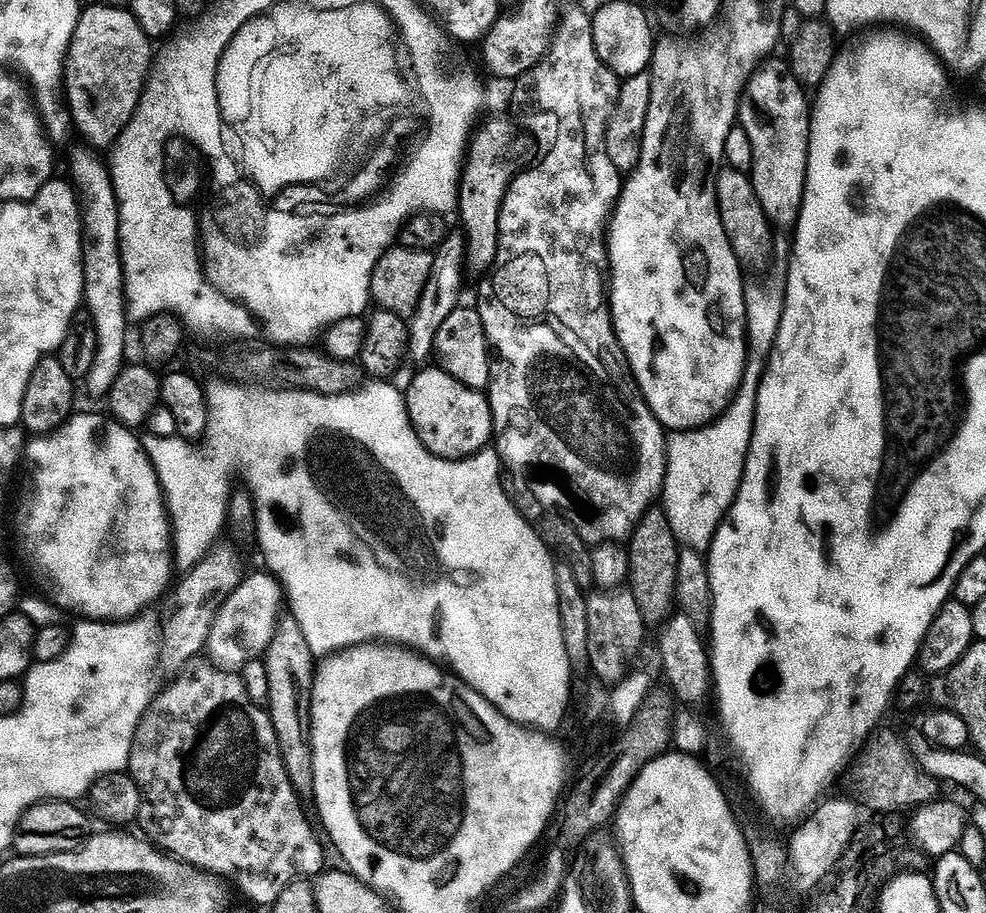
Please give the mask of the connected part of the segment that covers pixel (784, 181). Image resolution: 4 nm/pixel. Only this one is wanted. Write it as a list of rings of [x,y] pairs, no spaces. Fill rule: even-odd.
[[[771,64],[757,70],[752,75],[752,79],[748,81],[748,85],[744,87],[744,95],[738,113],[738,124],[749,136],[752,147],[750,179],[758,202],[764,213],[768,215],[769,225],[776,227],[777,224],[780,228],[792,230],[800,221],[800,211],[804,205],[804,187],[808,177],[808,139],[812,125],[810,100],[809,97],[808,100],[804,97],[805,89],[796,81],[796,77],[785,65],[783,68],[780,64]]]

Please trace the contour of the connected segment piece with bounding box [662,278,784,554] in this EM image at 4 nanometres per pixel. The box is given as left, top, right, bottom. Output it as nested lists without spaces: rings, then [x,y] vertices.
[[[756,278],[744,281],[744,305],[748,322],[748,360],[744,376],[731,404],[719,420],[691,432],[672,432],[667,437],[668,473],[664,479],[662,507],[668,513],[668,525],[677,541],[685,549],[704,554],[711,549],[712,539],[724,523],[736,500],[740,480],[744,477],[744,463],[752,441],[752,427],[756,421],[758,390],[768,369],[768,360],[776,348],[776,335],[784,313],[784,292],[776,288],[760,288]]]

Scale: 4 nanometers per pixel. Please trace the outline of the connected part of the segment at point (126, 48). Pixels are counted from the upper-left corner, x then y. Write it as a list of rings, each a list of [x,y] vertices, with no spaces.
[[[96,2],[93,8],[85,7],[80,14],[80,21],[74,30],[74,38],[68,47],[66,65],[66,104],[70,109],[75,129],[84,135],[93,149],[111,149],[115,139],[120,135],[124,125],[132,118],[136,107],[140,105],[140,96],[154,63],[153,41],[144,32],[132,12],[123,8],[107,8]]]

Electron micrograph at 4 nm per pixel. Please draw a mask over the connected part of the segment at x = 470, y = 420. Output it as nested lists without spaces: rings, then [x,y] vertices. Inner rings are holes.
[[[433,366],[433,368],[426,369],[425,372],[418,373],[413,378],[408,392],[406,388],[406,419],[411,422],[413,430],[424,443],[425,450],[444,460],[467,460],[469,456],[485,451],[491,445],[488,443],[494,440],[492,407],[488,404],[487,395],[483,391],[466,387],[439,366]]]

